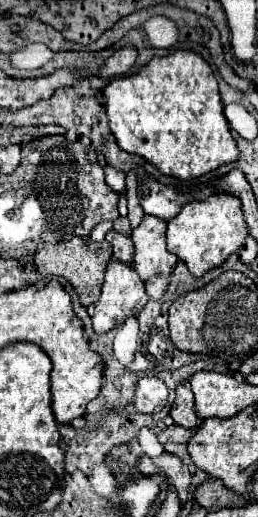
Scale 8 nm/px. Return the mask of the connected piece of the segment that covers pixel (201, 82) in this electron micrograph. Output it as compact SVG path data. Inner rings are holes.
M176 50L170 56L152 58L146 66L138 70L138 74L112 80L108 88L102 90L102 96L106 98L104 106L110 120L110 130L116 136L118 146L124 152L142 156L166 176L174 176L178 180L196 180L222 164L236 162L238 158L238 148L224 116L218 82L212 68L200 54Z

